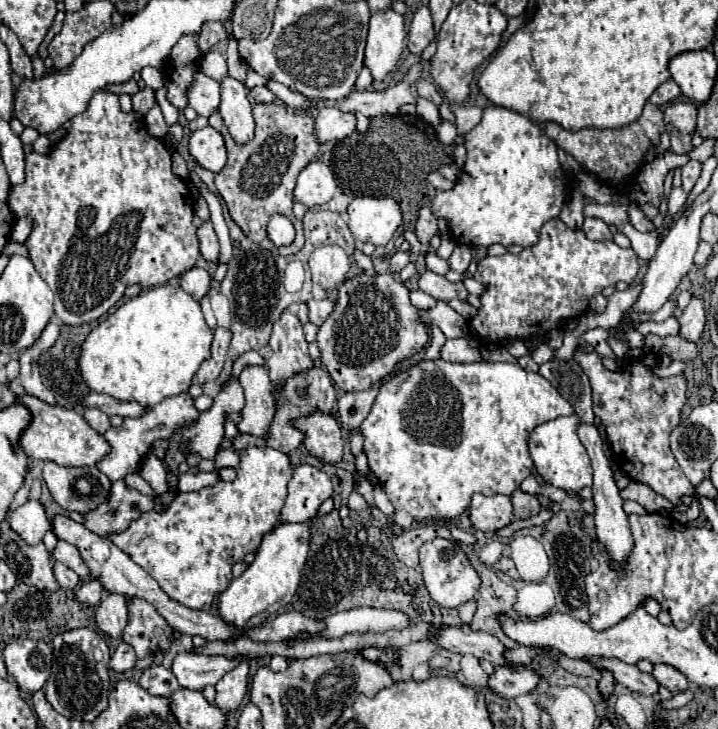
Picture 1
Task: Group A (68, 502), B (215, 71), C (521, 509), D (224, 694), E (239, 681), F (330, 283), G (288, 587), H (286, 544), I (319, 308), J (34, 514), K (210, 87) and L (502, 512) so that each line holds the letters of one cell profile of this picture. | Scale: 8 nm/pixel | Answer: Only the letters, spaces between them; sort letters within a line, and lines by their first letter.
A
B
C
D E
F
G H
I
J
K
L

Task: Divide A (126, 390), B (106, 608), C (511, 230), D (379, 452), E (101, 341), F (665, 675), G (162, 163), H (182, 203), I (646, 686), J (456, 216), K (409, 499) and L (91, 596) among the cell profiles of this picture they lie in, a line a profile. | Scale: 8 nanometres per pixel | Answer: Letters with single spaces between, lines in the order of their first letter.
A E
B
C J
D K
F
G H
I
L

